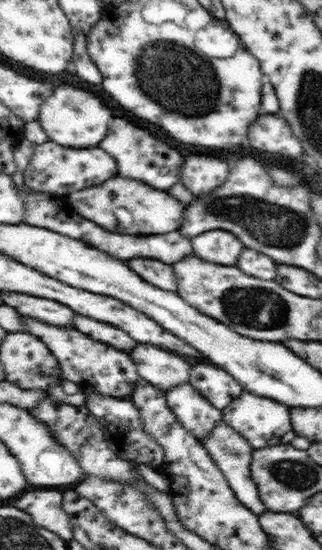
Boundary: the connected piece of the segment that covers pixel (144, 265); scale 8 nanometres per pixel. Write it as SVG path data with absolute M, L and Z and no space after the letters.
M138 257L128 261L144 281L151 282L152 285L159 286L160 289L177 292L179 290L178 281L172 265L166 265L163 261L156 261L153 258Z

